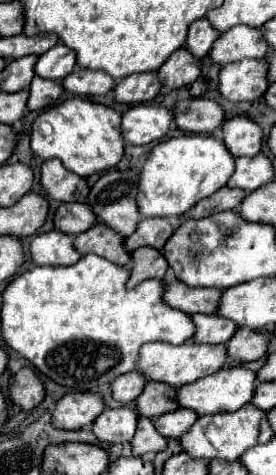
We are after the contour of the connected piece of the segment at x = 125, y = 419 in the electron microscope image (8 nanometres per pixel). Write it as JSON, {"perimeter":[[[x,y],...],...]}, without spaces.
{"perimeter":[[[124,405],[116,409],[104,409],[98,419],[94,421],[92,429],[100,443],[114,445],[114,443],[126,443],[132,441],[136,433],[138,423],[138,409],[134,405]]]}

